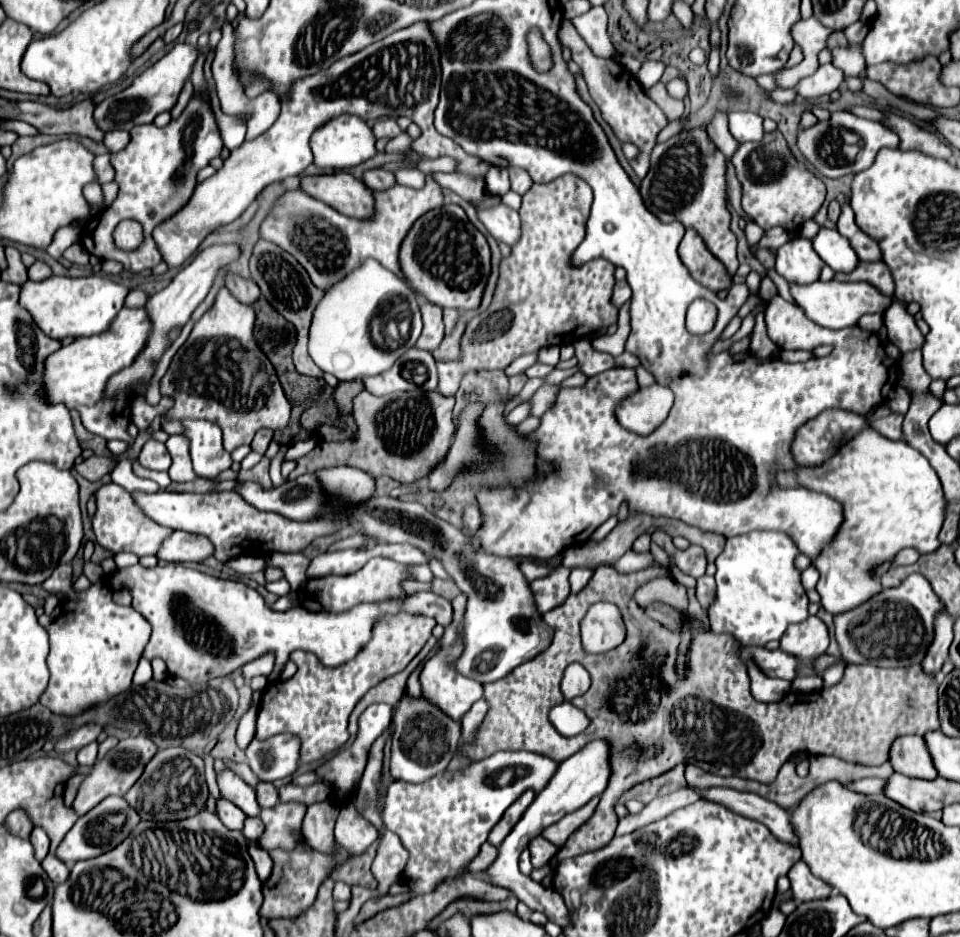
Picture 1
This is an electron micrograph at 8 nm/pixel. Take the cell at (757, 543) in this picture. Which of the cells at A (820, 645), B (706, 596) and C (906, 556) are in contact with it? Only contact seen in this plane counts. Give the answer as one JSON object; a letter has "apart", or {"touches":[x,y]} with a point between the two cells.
{"A":{"touches":[793,624]},"B":{"touches":[715,592]},"C":"apart"}

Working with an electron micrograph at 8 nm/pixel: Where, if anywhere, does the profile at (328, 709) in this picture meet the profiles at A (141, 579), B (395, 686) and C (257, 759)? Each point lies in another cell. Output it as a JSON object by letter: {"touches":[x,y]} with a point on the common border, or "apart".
{"A":{"touches":[368,639]},"B":{"touches":[380,682]},"C":{"touches":[284,733]}}

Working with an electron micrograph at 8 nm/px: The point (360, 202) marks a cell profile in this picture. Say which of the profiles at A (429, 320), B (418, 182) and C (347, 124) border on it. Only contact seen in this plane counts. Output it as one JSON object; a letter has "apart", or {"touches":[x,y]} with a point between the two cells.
{"A":"apart","B":"apart","C":{"touches":[334,171]}}

